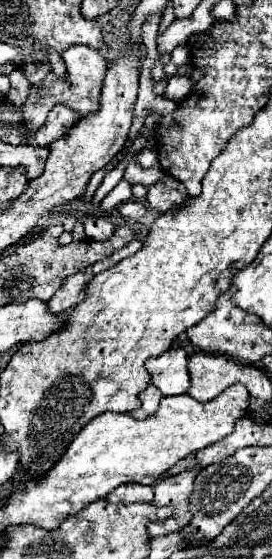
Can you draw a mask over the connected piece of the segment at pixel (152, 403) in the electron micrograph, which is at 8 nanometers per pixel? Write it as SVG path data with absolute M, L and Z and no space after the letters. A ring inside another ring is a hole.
M149 384L149 386L139 394L139 398L141 398L141 406L139 406L135 412L131 412L131 416L143 420L143 418L147 418L147 416L151 416L151 414L157 412L163 394L161 394L153 384Z

